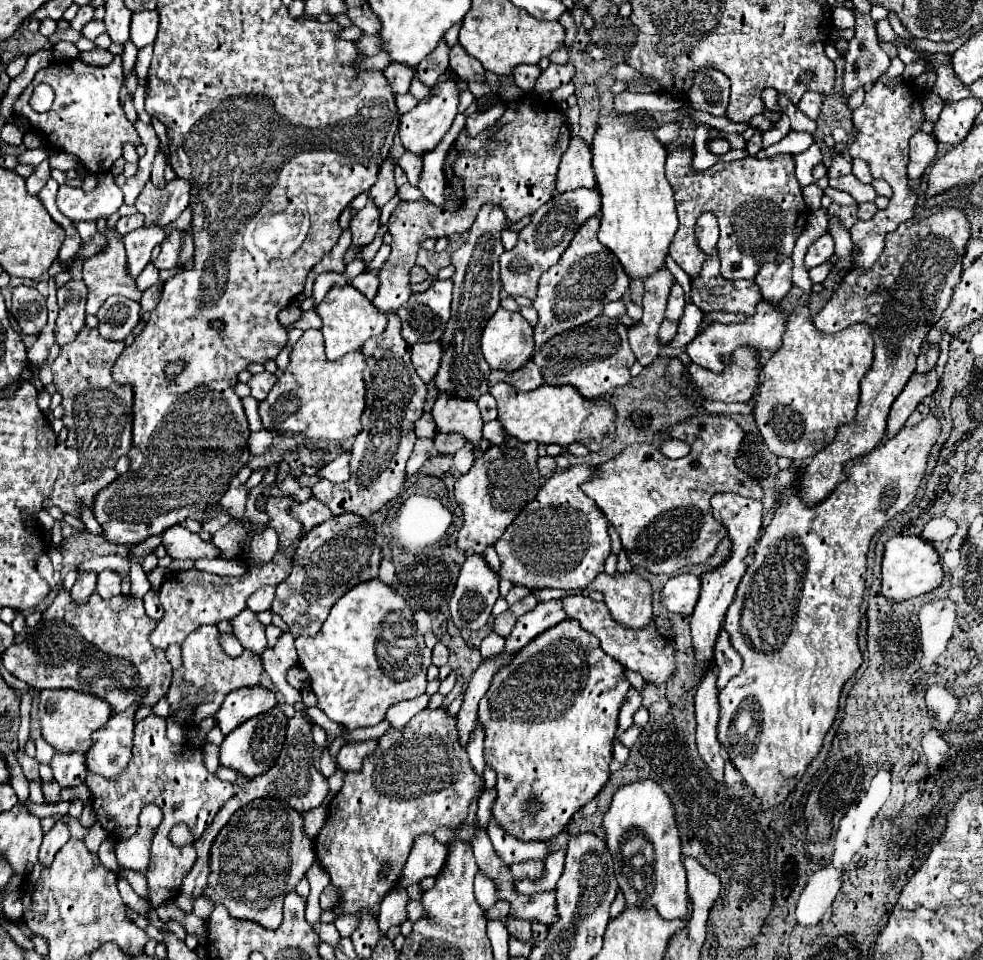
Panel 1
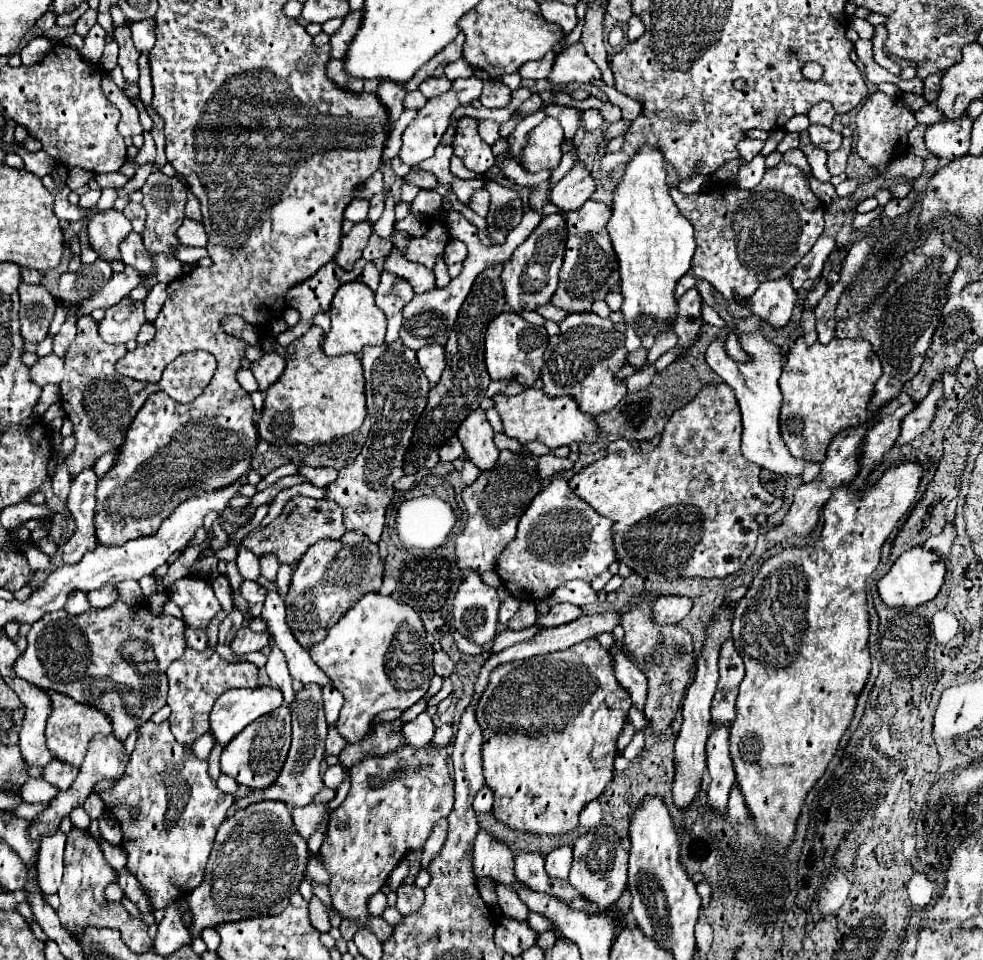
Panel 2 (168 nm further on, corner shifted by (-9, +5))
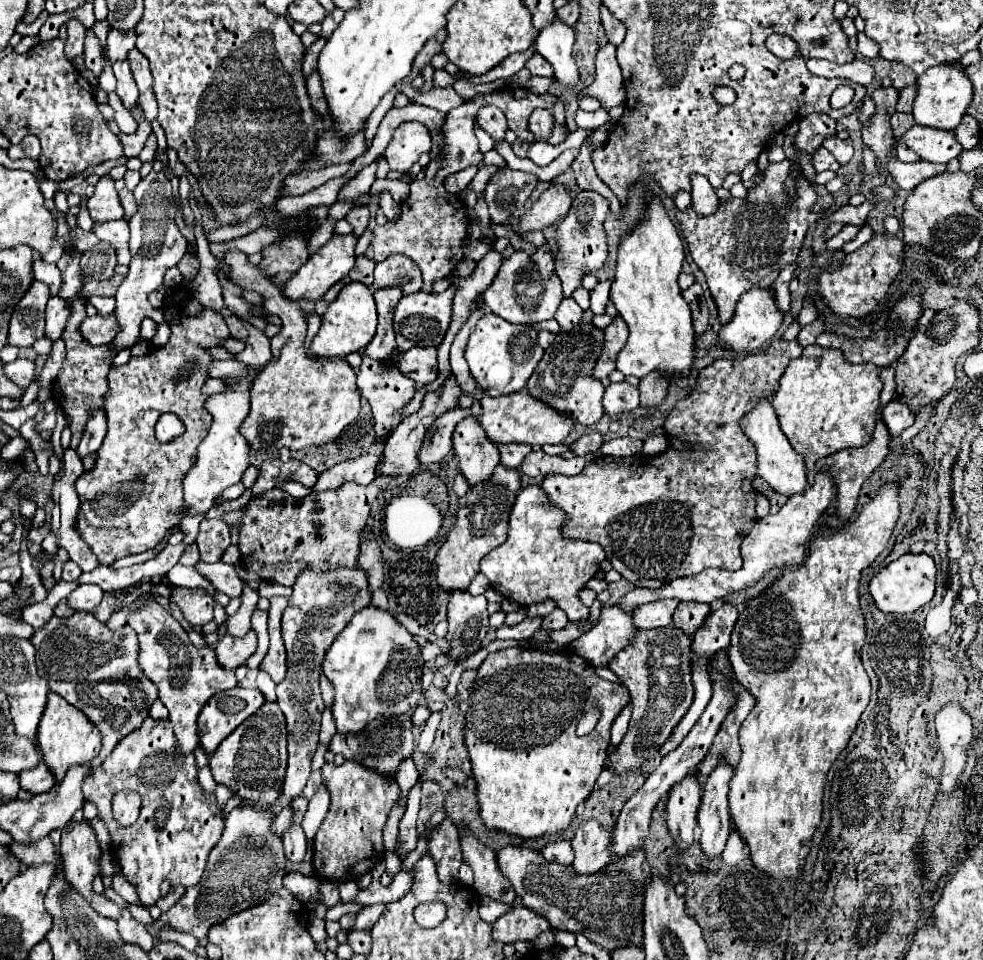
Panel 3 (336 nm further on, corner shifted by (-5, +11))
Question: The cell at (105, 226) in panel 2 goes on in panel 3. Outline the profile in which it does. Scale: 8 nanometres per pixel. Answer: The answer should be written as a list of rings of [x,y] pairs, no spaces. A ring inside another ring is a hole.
[[[109,177],[99,179],[99,183],[95,185],[93,197],[89,197],[89,201],[87,201],[87,209],[95,223],[105,223],[105,221],[115,221],[115,219],[125,217],[125,211],[119,203],[115,185]]]

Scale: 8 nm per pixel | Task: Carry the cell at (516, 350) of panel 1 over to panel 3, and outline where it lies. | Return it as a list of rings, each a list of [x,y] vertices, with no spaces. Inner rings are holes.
[[[487,313],[475,325],[469,343],[465,347],[465,359],[469,363],[471,375],[477,385],[489,395],[507,395],[521,391],[527,379],[535,371],[539,359],[543,357],[543,347],[537,343],[537,329],[531,325],[511,325],[495,313]]]

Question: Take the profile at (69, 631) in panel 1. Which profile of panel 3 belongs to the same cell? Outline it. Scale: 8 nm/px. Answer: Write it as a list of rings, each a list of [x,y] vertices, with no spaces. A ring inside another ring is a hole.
[[[75,611],[67,619],[51,617],[47,625],[35,629],[31,643],[37,651],[39,677],[47,681],[53,693],[81,709],[101,729],[103,747],[89,763],[97,769],[111,755],[113,747],[145,721],[149,707],[159,699],[157,685],[139,667],[139,641],[135,631],[127,627],[123,633],[117,633],[107,623],[95,619],[93,613]]]

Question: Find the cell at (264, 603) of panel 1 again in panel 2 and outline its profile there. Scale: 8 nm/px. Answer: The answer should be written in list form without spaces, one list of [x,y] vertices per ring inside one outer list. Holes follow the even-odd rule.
[[[243,581],[239,585],[239,593],[247,603],[261,603],[265,599],[265,589],[255,581]]]

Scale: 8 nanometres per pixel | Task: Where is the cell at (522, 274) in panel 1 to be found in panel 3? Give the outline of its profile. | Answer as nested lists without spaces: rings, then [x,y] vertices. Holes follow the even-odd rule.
[[[545,243],[535,249],[533,255],[517,249],[511,257],[503,259],[503,265],[499,267],[493,283],[483,293],[483,303],[489,311],[495,315],[501,315],[509,323],[523,323],[523,325],[535,325],[539,321],[551,319],[561,303],[561,283],[555,275],[555,263],[551,247]]]

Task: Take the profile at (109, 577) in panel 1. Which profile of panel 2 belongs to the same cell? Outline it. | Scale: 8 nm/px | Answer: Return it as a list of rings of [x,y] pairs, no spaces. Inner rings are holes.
[[[103,585],[103,587],[87,593],[87,599],[89,599],[89,605],[93,609],[105,609],[119,599],[119,593],[115,591],[113,585]]]

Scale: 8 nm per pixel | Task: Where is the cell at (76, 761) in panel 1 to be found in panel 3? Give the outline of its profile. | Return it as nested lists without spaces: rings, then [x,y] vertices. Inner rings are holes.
[[[43,761],[37,763],[33,769],[19,773],[19,779],[21,779],[21,789],[27,789],[35,795],[45,793],[55,787],[55,775],[51,773],[47,763],[43,763]]]

